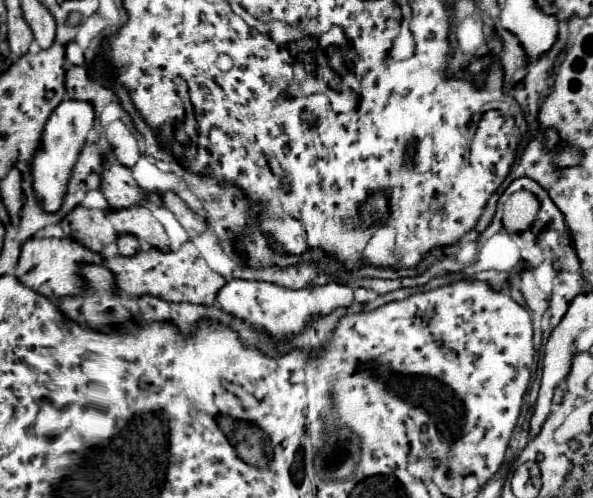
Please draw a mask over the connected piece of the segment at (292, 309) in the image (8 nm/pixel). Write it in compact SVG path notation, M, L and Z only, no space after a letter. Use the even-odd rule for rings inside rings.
M230 280L230 282L226 282L226 286L222 286L222 290L218 290L218 298L216 298L216 304L224 312L228 312L234 318L244 320L252 328L268 332L272 338L280 338L280 340L288 338L296 332L302 332L306 322L310 322L318 316L326 316L340 306L350 306L352 302L354 302L352 288L336 284L336 282L330 282L326 286L290 290L290 288L282 288L278 284L270 284L270 282Z

